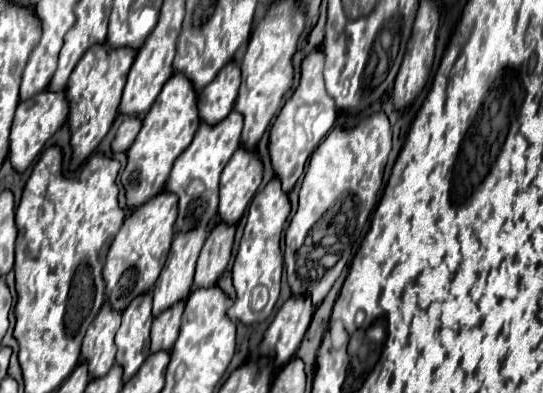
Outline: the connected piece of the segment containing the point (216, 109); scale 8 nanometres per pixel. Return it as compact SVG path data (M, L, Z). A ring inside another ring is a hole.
M230 62L198 96L200 120L210 126L222 122L234 108L238 88L240 88L240 66L236 62Z

